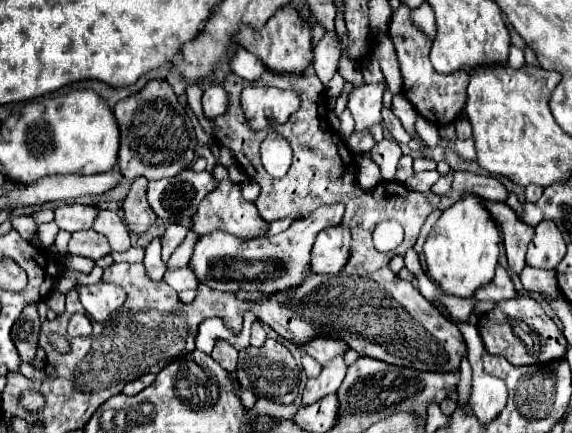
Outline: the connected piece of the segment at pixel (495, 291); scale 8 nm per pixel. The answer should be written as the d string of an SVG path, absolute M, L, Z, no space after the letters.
M498 264L496 266L496 276L492 282L488 282L486 286L482 286L482 290L474 292L474 298L484 302L484 300L492 300L492 302L500 302L500 300L508 300L516 294L516 288L508 276L508 272Z

